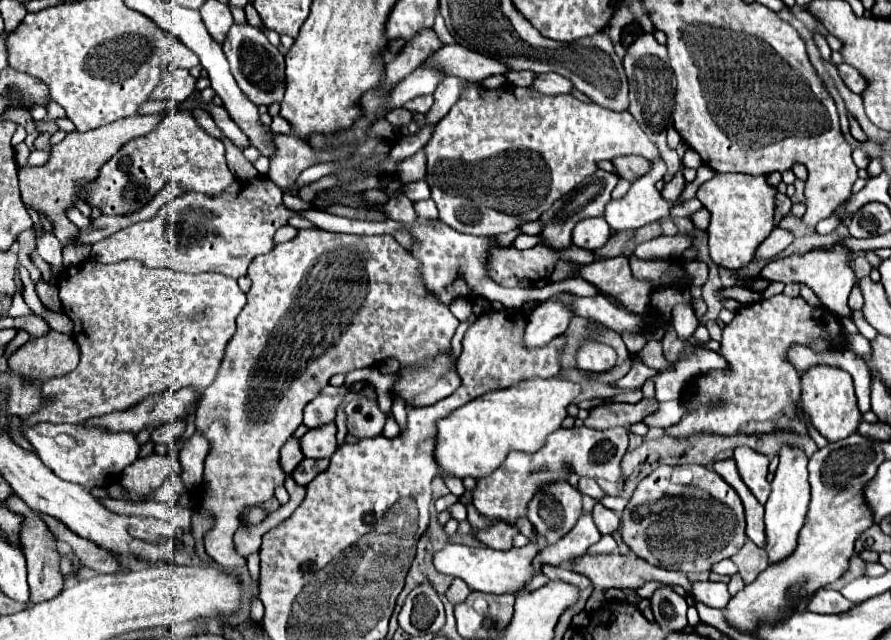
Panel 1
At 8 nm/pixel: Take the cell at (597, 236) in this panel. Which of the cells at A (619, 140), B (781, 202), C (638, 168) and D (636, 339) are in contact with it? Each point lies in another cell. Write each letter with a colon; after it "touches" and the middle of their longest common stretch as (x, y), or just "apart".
A: apart
B: apart
C: apart
D: apart

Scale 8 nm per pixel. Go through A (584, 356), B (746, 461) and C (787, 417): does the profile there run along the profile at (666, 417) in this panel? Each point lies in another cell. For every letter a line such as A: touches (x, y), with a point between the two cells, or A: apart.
A: apart
B: apart
C: touches (681, 417)

